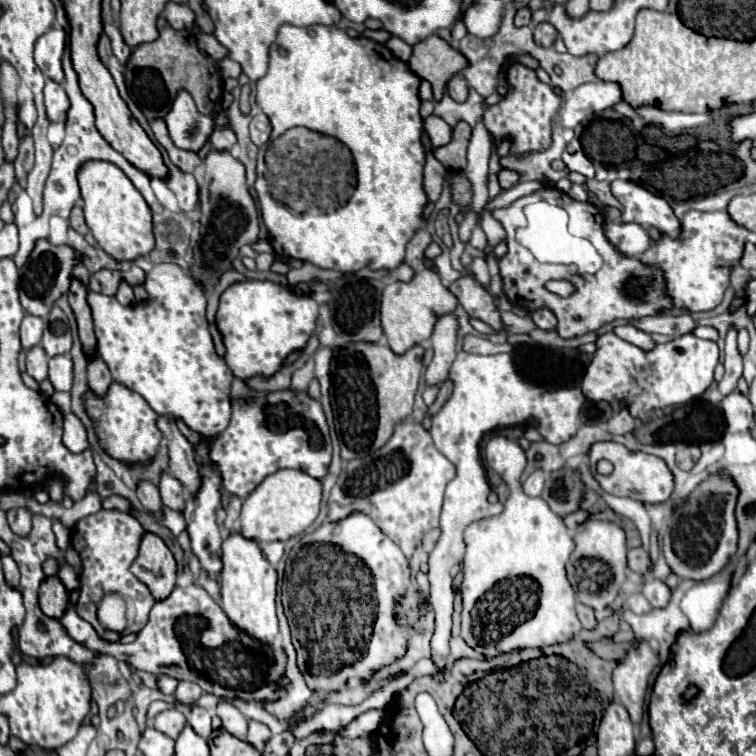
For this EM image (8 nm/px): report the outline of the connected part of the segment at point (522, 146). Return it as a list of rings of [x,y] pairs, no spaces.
[[[512,63],[508,67],[506,83],[508,83],[508,93],[502,97],[502,101],[490,105],[484,111],[484,125],[494,137],[494,143],[500,145],[504,139],[508,139],[510,153],[516,159],[548,149],[552,145],[552,121],[558,117],[562,97],[550,85],[538,81],[536,71],[528,69],[522,63]]]

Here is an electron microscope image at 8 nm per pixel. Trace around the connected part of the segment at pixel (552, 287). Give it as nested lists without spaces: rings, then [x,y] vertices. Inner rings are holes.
[[[550,280],[545,287],[552,293],[560,295],[560,297],[568,297],[574,293],[574,285],[567,280]]]

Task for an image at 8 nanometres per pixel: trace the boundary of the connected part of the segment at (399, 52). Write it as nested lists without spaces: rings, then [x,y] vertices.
[[[390,37],[388,41],[386,41],[386,47],[400,59],[400,61],[408,61],[410,59],[410,55],[412,55],[412,47],[410,45],[406,45],[402,39],[396,39],[396,37]]]

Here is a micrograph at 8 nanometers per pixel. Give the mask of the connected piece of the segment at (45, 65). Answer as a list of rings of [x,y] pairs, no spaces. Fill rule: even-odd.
[[[50,29],[46,35],[42,35],[36,41],[34,49],[34,61],[38,69],[44,73],[44,77],[62,83],[64,71],[62,71],[62,53],[66,45],[66,33],[62,29]]]

